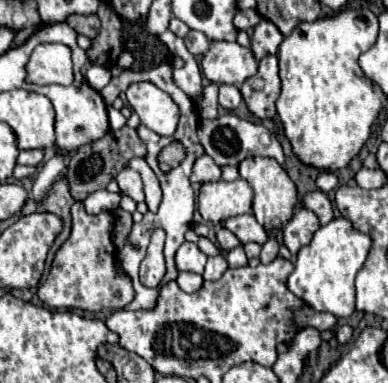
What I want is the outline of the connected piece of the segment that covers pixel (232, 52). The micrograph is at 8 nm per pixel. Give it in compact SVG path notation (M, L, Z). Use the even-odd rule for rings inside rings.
M212 41L200 67L208 81L216 85L230 83L240 87L248 77L256 75L258 61L250 49L238 45L236 41Z

